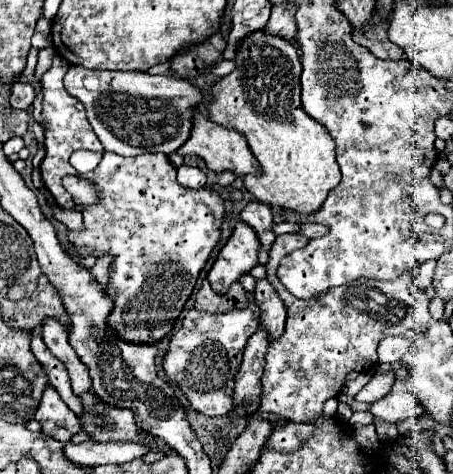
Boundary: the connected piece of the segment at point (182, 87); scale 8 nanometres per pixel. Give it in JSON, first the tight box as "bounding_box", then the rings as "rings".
{"bounding_box":[63,65,203,157],"rings":[[[70,65],[63,79],[67,91],[87,109],[89,123],[107,151],[123,157],[141,153],[173,153],[191,135],[193,113],[203,103],[201,91],[187,79],[159,77],[141,71],[93,71]]]}

